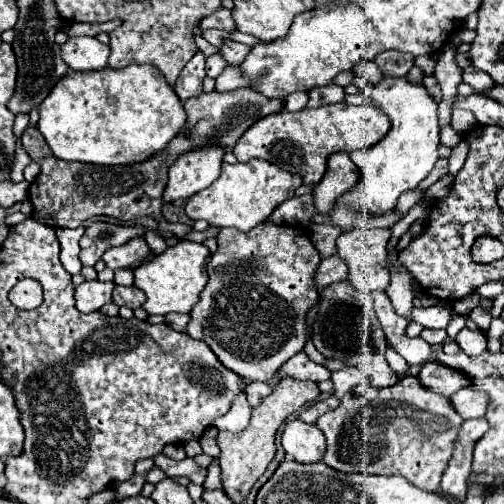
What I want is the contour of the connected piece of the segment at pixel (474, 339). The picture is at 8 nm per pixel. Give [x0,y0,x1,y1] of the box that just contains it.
[459,328,487,356]

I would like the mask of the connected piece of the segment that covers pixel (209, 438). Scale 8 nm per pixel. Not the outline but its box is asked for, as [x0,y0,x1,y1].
[199,428,219,458]

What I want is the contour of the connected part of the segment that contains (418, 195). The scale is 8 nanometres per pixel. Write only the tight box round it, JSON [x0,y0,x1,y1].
[397,190,423,218]

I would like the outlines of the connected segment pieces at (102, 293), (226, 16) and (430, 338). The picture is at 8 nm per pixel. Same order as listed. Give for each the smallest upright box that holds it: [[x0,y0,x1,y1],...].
[[75,282,115,314],[201,8,235,32],[421,328,447,344]]

